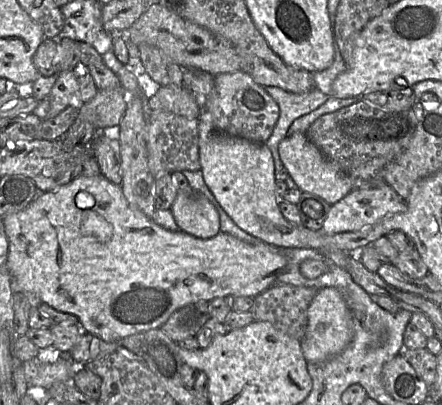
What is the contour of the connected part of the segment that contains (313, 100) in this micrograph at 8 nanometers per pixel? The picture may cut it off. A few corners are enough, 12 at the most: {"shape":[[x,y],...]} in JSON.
{"shape":[[263,88],[279,106],[278,121],[265,143],[275,172],[285,167],[278,145],[295,119],[329,96],[317,88],[303,94]]}

